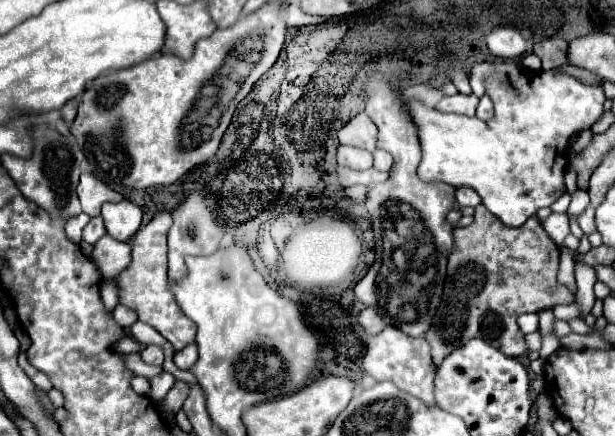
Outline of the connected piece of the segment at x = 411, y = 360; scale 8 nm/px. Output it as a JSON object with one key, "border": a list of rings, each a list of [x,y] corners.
{"border":[[[386,326],[380,334],[372,336],[370,342],[366,344],[362,366],[374,380],[378,380],[378,382],[390,380],[400,390],[420,398],[426,406],[434,406],[436,404],[436,400],[434,400],[436,364],[432,362],[430,346],[428,346],[428,342],[424,338],[410,338],[402,330]]]}

